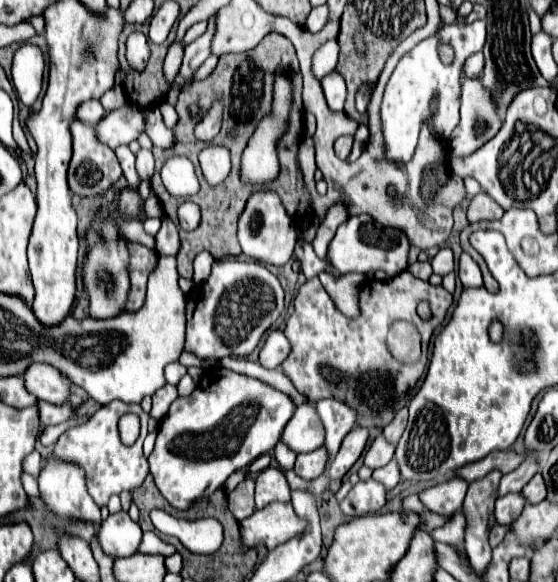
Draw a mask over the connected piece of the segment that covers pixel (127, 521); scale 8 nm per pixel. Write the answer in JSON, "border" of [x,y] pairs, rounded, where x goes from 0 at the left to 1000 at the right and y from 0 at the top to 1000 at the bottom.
{"border":[[[226,878],[197,885],[176,909],[176,926],[186,950],[201,957],[229,957],[247,947],[254,930],[254,909],[233,892]]]}

